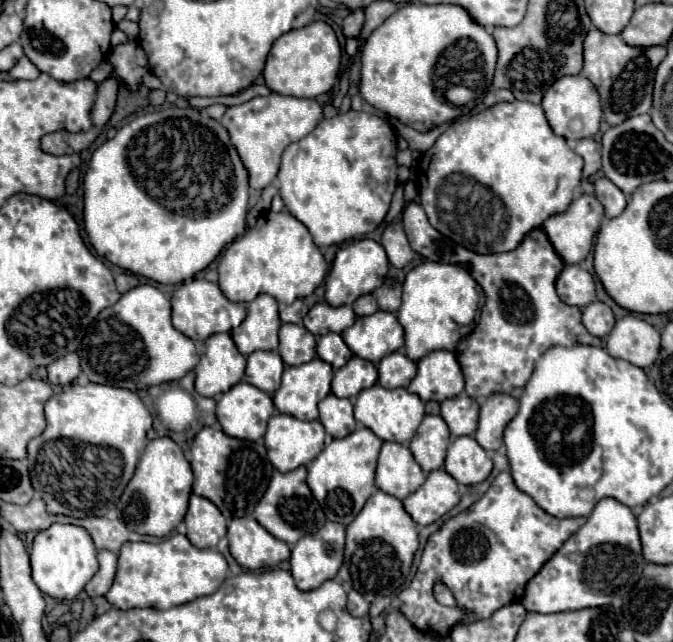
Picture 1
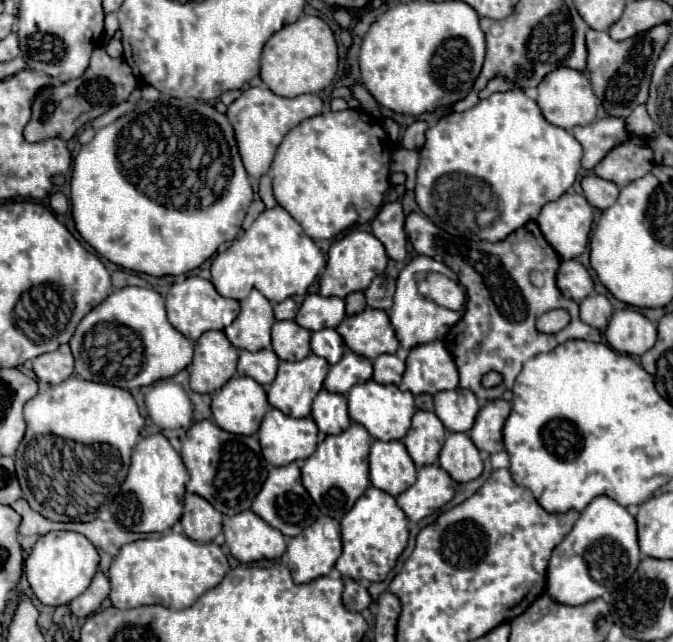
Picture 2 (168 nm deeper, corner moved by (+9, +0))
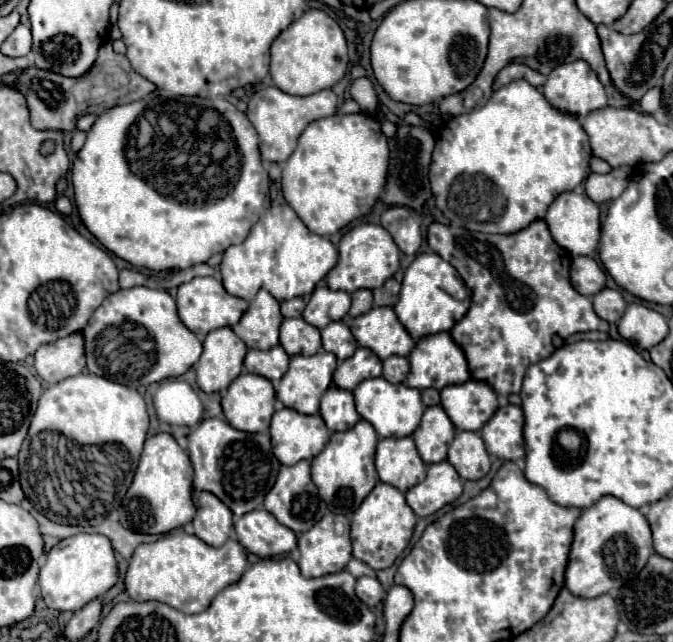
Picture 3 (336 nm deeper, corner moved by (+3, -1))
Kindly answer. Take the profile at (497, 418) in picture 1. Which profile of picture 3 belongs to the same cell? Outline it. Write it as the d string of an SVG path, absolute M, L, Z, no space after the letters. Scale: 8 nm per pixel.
M521 406L499 408L497 414L481 428L481 438L489 454L501 460L517 460L525 456L523 440L523 410Z

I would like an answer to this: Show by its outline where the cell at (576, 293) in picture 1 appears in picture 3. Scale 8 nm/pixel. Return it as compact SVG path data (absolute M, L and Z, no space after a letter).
M575 256L571 264L571 284L585 296L597 294L605 286L605 272L591 256Z

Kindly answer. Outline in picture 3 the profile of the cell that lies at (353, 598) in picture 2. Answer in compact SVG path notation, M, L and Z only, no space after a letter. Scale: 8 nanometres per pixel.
M361 576L359 580L357 580L357 588L355 588L355 592L357 592L357 596L367 604L367 606L375 606L375 604L379 604L381 600L383 600L383 596L385 596L385 588L381 586L381 582L377 580L377 578L373 578L373 576Z

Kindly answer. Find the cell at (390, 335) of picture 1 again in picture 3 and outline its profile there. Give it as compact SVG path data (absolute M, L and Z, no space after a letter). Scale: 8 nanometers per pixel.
M375 306L369 312L353 318L349 328L357 342L381 356L381 360L391 354L407 356L413 350L415 340L409 336L405 326L397 320L393 308Z

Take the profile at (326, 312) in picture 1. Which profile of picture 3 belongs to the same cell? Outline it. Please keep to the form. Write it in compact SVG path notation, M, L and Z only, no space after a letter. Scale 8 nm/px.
M319 286L313 290L311 300L303 312L303 318L315 328L325 328L333 320L341 320L351 306L351 296L341 290L329 290Z

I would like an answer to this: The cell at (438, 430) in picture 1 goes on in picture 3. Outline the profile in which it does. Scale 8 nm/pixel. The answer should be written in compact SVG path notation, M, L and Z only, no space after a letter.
M429 406L423 412L419 428L411 436L425 464L443 462L447 458L449 444L455 438L455 426L441 406Z

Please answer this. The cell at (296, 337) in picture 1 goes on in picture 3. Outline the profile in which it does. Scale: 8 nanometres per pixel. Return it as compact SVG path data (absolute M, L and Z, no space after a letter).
M285 318L281 324L279 342L289 356L311 356L313 352L321 350L319 328L307 324L303 318Z

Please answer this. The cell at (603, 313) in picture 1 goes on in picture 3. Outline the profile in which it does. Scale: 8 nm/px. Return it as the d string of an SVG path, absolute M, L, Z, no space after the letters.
M603 288L601 292L597 292L593 296L593 308L595 308L597 316L601 316L603 320L617 322L623 316L627 304L625 304L625 300L623 300L619 290L615 290L615 288Z

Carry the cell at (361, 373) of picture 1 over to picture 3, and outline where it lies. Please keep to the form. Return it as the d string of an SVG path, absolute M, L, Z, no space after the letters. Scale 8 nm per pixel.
M359 346L351 358L343 360L337 366L337 370L333 372L333 382L339 388L353 390L359 382L381 376L381 368L383 368L383 364L381 364L379 356L373 350Z

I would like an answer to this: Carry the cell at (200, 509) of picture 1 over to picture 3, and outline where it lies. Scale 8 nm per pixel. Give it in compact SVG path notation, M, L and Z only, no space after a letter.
M199 492L197 500L197 514L193 518L195 536L207 542L209 546L221 546L233 536L233 512L211 492Z

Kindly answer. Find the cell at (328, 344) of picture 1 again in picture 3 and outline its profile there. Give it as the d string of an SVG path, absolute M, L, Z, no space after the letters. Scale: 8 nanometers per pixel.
M343 320L331 322L321 330L321 338L323 338L323 350L333 352L337 356L337 360L345 360L349 356L353 356L353 352L357 350L357 340L353 338L351 330L347 328L347 324Z

